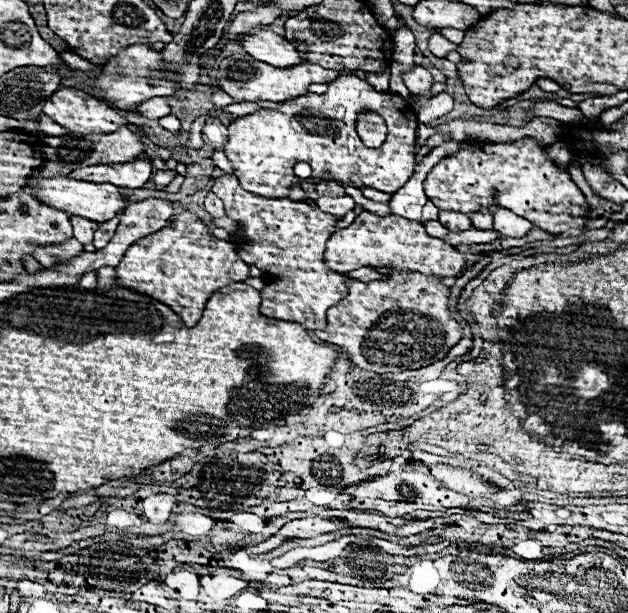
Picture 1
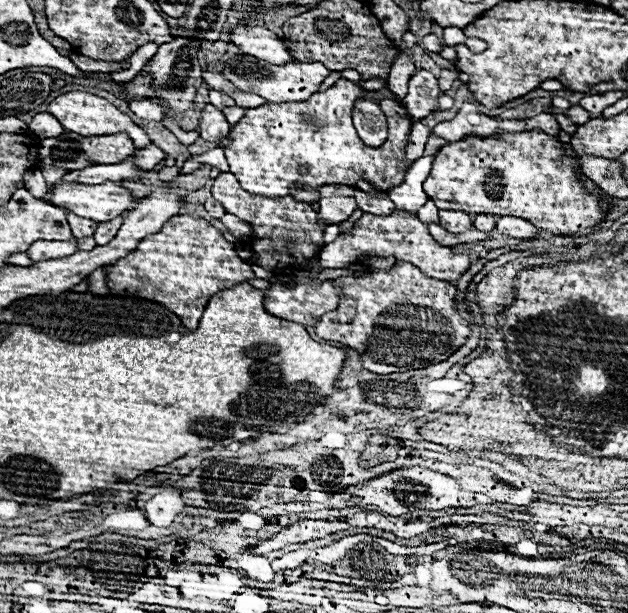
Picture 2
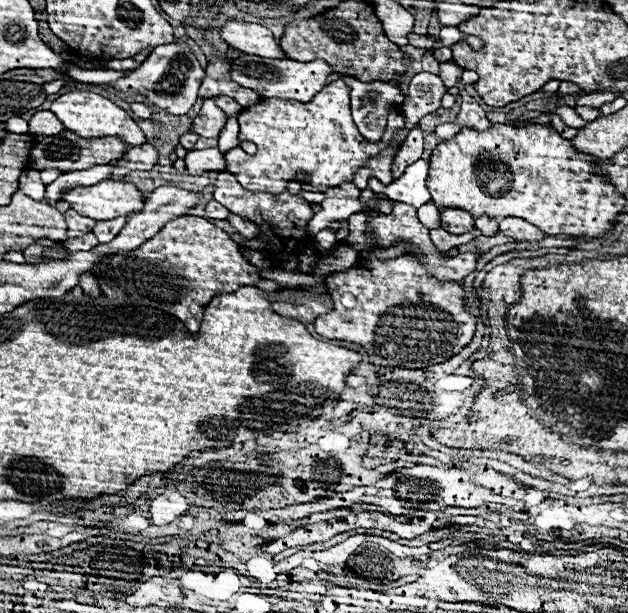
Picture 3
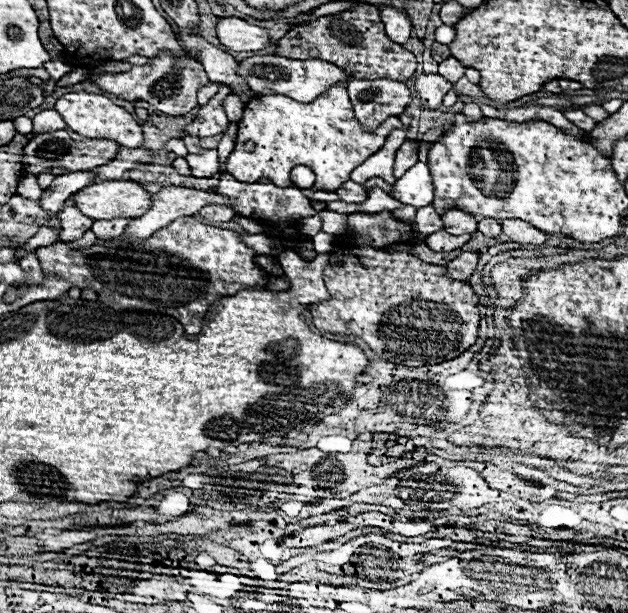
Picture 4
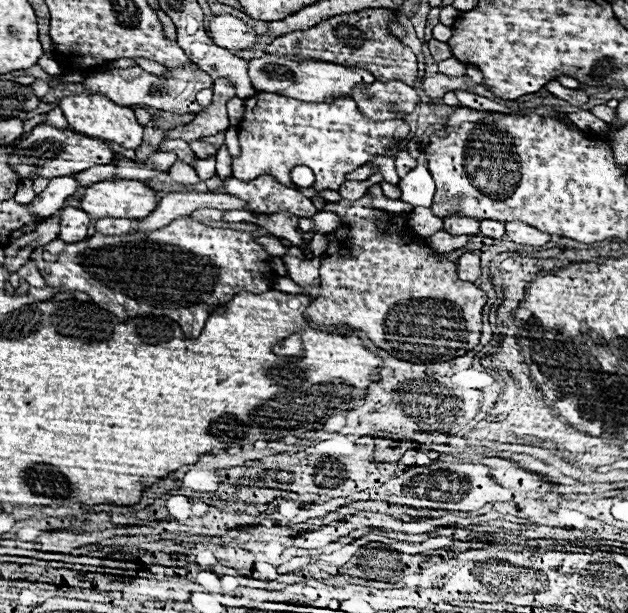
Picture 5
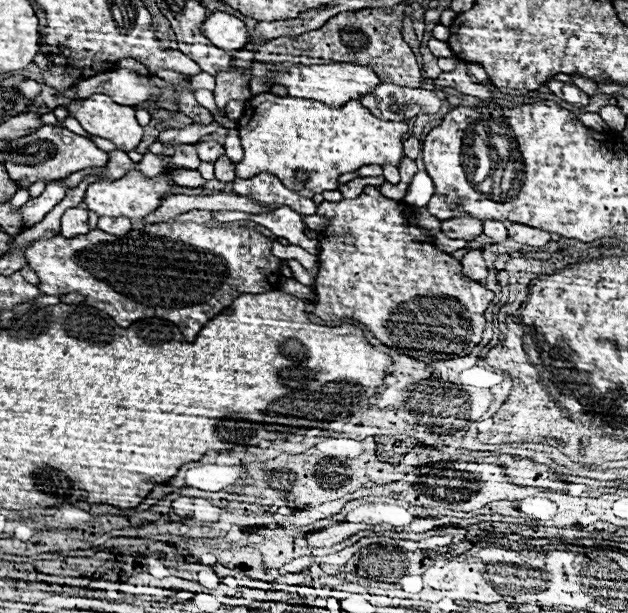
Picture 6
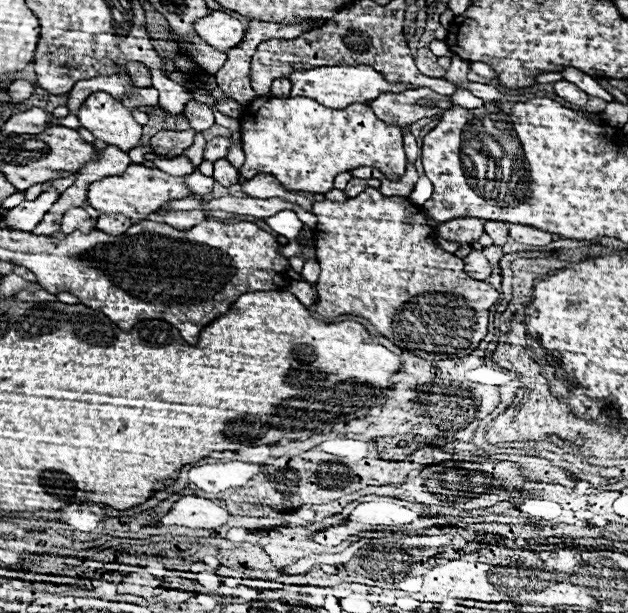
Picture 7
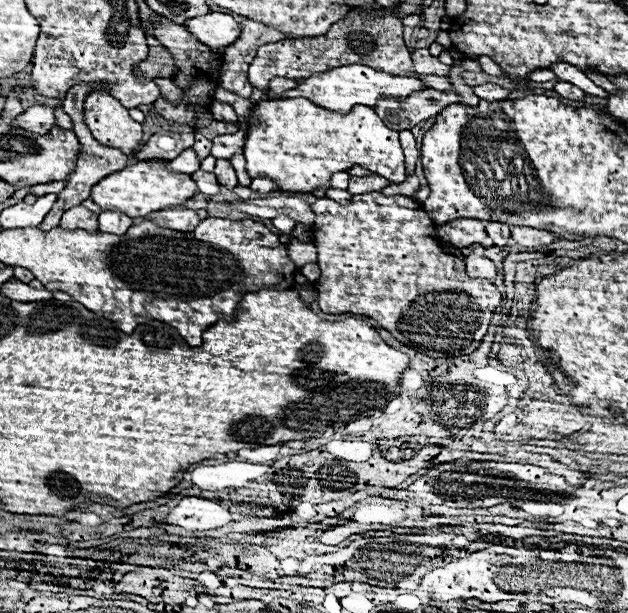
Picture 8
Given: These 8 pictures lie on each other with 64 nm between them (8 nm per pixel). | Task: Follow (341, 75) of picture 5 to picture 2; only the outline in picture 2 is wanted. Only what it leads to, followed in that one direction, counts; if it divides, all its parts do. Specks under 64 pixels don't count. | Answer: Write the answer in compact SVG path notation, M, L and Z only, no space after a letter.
M236 54L226 62L226 68L222 74L242 92L252 92L262 96L268 102L304 102L310 94L318 92L324 78L330 74L330 70L320 62L288 62L282 66L260 62L258 58L252 58L248 54Z

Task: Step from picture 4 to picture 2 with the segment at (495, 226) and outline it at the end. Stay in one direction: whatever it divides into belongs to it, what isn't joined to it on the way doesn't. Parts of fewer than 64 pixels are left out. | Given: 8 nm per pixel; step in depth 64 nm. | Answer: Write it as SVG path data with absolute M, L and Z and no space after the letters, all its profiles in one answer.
M478 214L474 218L474 228L482 230L482 232L492 232L494 226L496 226L496 218L490 214Z

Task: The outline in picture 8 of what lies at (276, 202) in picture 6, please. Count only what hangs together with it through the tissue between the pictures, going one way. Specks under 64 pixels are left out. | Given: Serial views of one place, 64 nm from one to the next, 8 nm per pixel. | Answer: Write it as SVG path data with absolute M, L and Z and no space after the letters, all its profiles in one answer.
M258 176L258 178L252 178L250 188L252 188L254 192L258 192L258 194L266 194L266 192L274 192L274 190L276 190L276 184L274 184L270 178Z

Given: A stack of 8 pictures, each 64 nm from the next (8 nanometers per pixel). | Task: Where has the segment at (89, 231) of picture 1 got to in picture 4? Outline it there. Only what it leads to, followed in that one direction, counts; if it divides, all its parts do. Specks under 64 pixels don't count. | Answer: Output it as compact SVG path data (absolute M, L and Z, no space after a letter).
M66 206L58 214L58 218L60 218L60 226L62 226L58 238L62 242L74 242L74 240L82 238L84 232L90 230L92 228L92 222L94 222L92 218L84 216L80 210L76 210L76 206Z

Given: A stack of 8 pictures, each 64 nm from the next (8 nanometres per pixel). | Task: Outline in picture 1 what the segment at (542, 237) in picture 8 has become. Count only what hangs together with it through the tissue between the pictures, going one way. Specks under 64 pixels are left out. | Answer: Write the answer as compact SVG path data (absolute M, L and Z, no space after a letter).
M498 210L494 214L494 230L500 232L502 236L510 236L510 238L524 238L530 230L532 230L532 222L512 214L510 210Z

